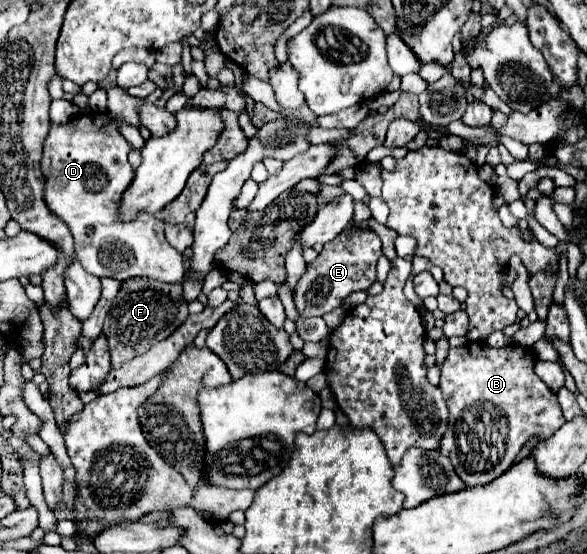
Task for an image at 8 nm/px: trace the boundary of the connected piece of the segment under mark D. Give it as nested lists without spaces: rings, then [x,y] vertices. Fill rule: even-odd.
[[[116,86],[108,90],[106,112],[92,116],[92,118],[84,116],[84,118],[72,118],[64,124],[50,124],[50,132],[44,140],[44,150],[42,150],[42,160],[40,160],[40,170],[46,178],[44,202],[50,208],[50,212],[58,216],[70,228],[76,240],[76,258],[86,268],[86,272],[92,272],[98,278],[108,276],[108,278],[128,280],[136,276],[148,276],[160,282],[182,282],[184,272],[186,272],[184,258],[176,248],[172,248],[166,242],[164,220],[150,216],[150,214],[140,214],[134,222],[118,222],[116,218],[118,202],[134,178],[134,170],[128,162],[128,152],[132,150],[132,146],[120,134],[120,126],[124,122],[140,126],[140,116],[136,108],[140,108],[142,102],[144,102],[142,98],[134,98]]]

